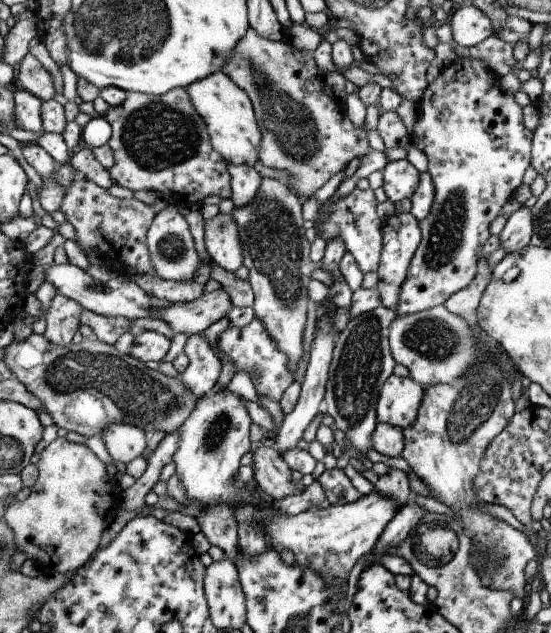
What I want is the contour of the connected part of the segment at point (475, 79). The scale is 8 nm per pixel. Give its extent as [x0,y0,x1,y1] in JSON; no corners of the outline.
[396,57,533,315]

